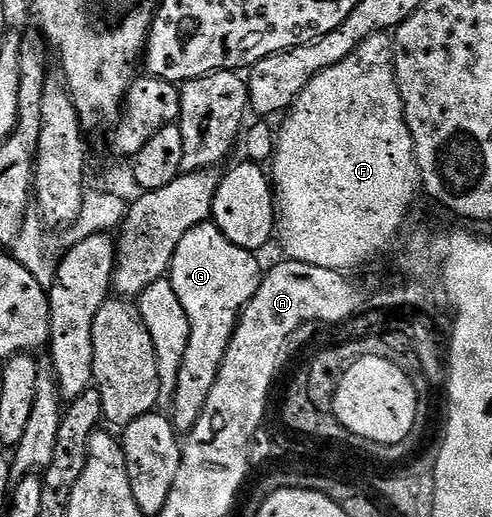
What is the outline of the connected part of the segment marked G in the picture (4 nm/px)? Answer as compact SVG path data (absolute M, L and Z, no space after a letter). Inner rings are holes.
M213 222L190 229L177 245L168 277L172 288L176 288L176 296L180 296L180 305L190 325L172 403L172 421L179 435L189 434L196 424L228 352L234 327L243 308L256 296L263 275L257 258L253 251L232 244Z

